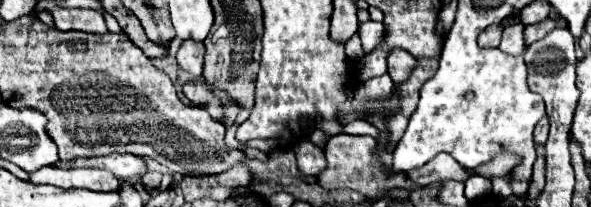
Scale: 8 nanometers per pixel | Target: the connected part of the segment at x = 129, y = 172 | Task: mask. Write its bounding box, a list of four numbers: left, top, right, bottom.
[54,154,146,182]

